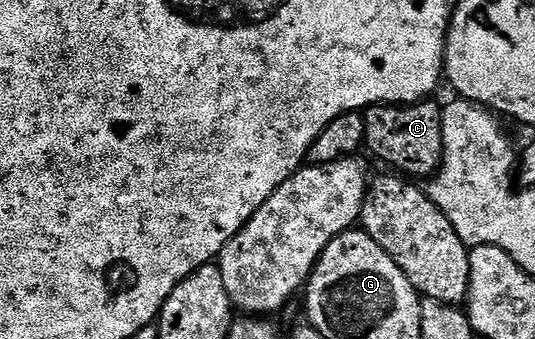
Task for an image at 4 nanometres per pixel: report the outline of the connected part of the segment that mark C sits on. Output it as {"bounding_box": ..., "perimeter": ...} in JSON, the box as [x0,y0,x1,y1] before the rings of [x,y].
{"bounding_box":[362,98,444,178],"perimeter":[[[429,98],[421,100],[419,104],[374,104],[371,108],[363,109],[362,115],[364,125],[366,126],[366,134],[364,135],[364,143],[367,151],[372,151],[378,159],[384,164],[389,164],[389,169],[395,170],[397,173],[403,174],[408,178],[420,178],[416,176],[424,176],[423,178],[431,178],[440,171],[440,163],[444,160],[444,139],[442,138],[442,108],[438,103],[435,104],[435,99]]]}

